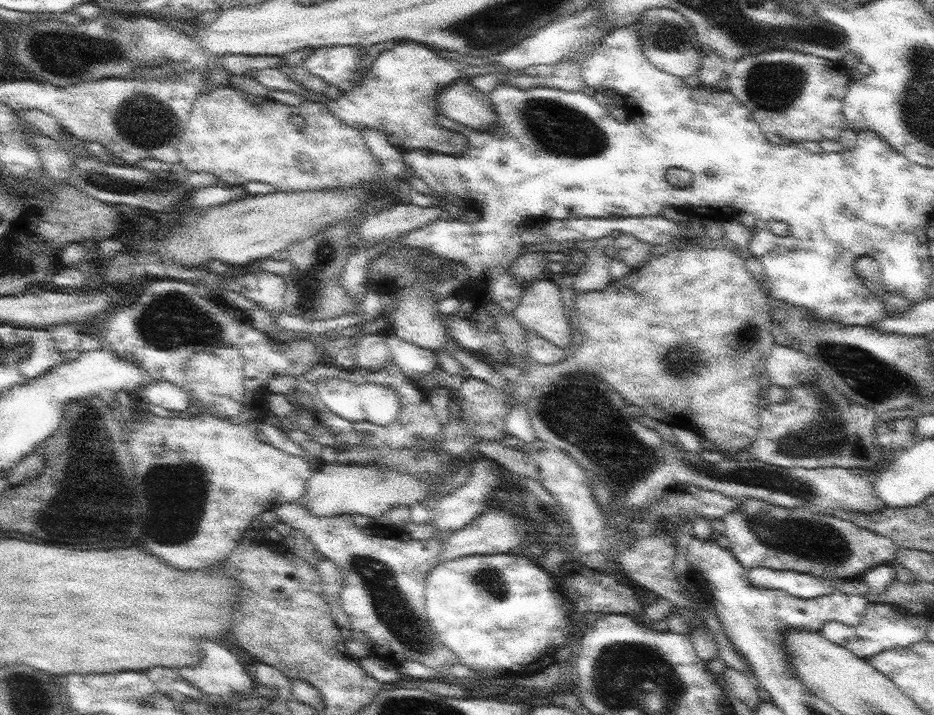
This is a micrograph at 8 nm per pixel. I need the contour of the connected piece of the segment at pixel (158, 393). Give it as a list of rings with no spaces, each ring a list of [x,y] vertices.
[[[160,381],[154,384],[149,384],[146,388],[141,390],[144,396],[144,401],[148,404],[155,404],[156,406],[162,406],[166,410],[176,410],[176,412],[182,412],[186,408],[190,407],[189,391],[180,388],[176,384],[172,384],[166,381]]]

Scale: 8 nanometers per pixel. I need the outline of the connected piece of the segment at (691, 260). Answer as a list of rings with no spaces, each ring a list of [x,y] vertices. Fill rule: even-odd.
[[[692,245],[691,247],[678,247],[669,250],[664,254],[657,255],[656,258],[649,260],[649,263],[644,263],[638,269],[633,269],[624,279],[613,280],[607,287],[598,291],[591,291],[576,295],[575,313],[576,322],[579,324],[579,332],[582,334],[582,343],[579,349],[558,365],[531,364],[530,370],[522,376],[519,381],[514,381],[511,385],[505,385],[501,388],[496,388],[488,384],[482,379],[468,378],[463,381],[459,391],[462,394],[462,400],[459,400],[459,405],[463,415],[461,417],[452,417],[448,419],[448,423],[444,425],[442,430],[442,441],[437,449],[443,453],[460,458],[468,449],[474,448],[476,441],[503,441],[505,440],[506,432],[506,417],[513,404],[509,398],[515,398],[517,402],[524,402],[530,397],[537,386],[543,381],[554,382],[560,377],[566,375],[578,375],[580,373],[592,373],[594,377],[603,380],[607,386],[611,386],[628,404],[639,406],[643,410],[644,415],[656,418],[659,422],[669,424],[671,427],[679,426],[680,428],[688,429],[704,439],[713,443],[719,451],[722,451],[731,456],[734,453],[740,452],[745,455],[745,450],[750,447],[756,440],[758,431],[760,431],[761,416],[760,411],[760,376],[764,373],[766,360],[770,357],[772,347],[776,344],[774,334],[772,333],[772,310],[770,309],[769,291],[766,284],[752,276],[748,272],[746,266],[746,255],[737,256],[734,251],[728,247],[718,247],[705,249],[702,245]]]

